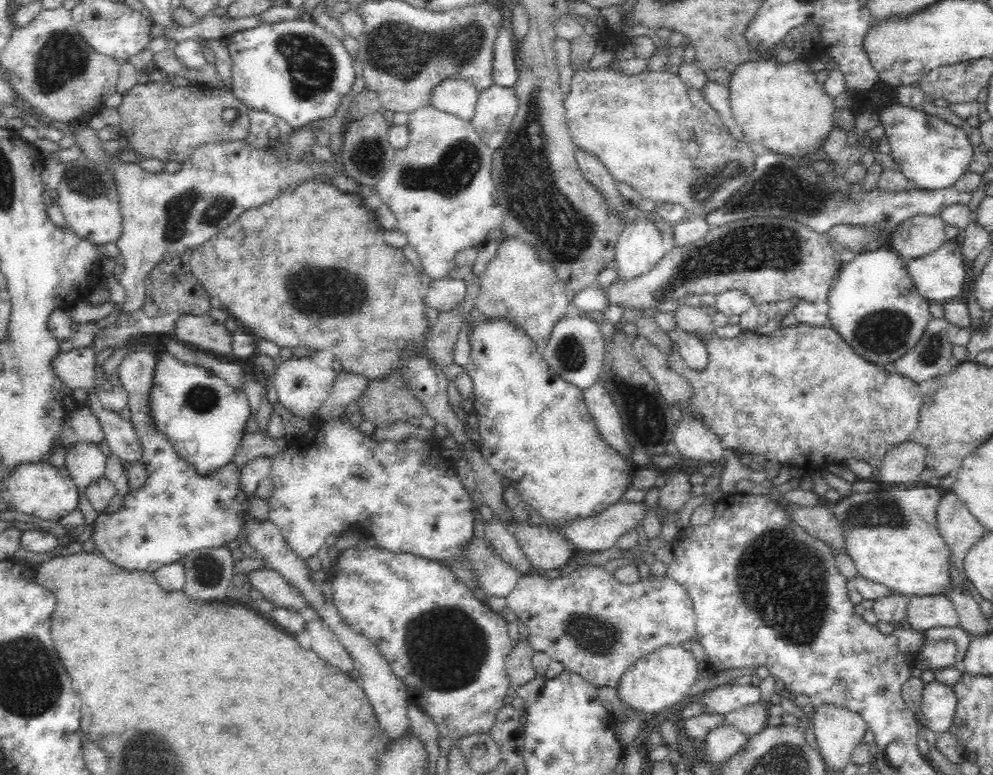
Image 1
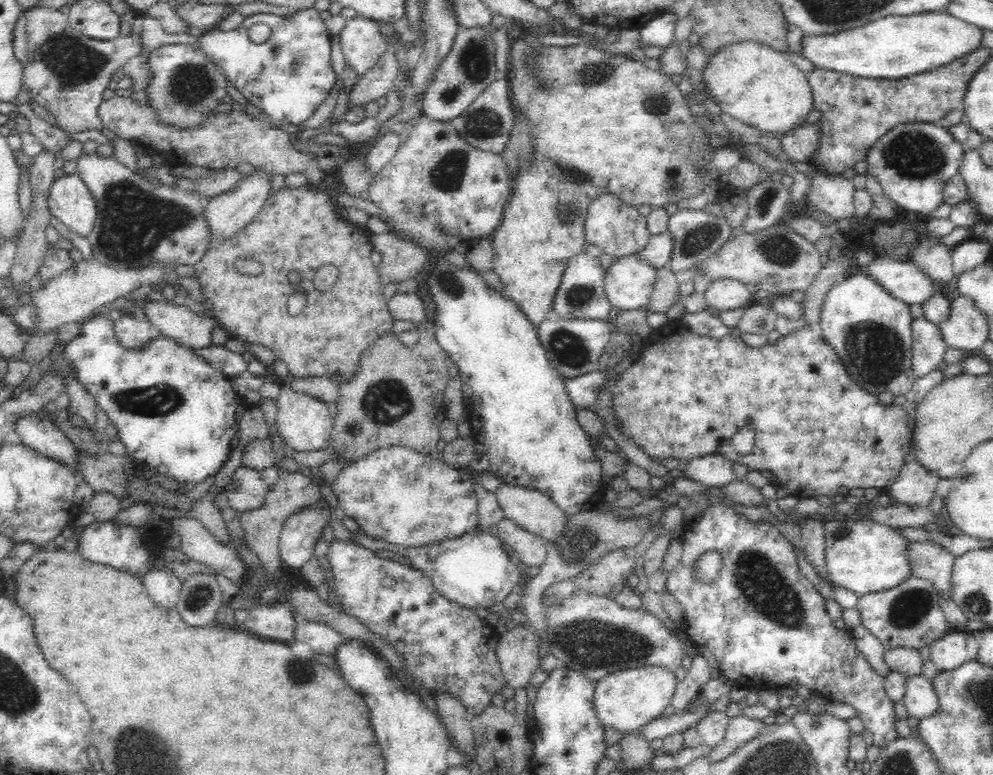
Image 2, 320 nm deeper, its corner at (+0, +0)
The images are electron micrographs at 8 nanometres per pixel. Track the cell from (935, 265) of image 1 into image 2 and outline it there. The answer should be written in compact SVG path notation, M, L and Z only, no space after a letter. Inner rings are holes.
M889 258L874 260L866 266L865 271L882 283L890 295L909 305L922 304L932 296L944 293L943 284L921 272L909 258L904 261Z

